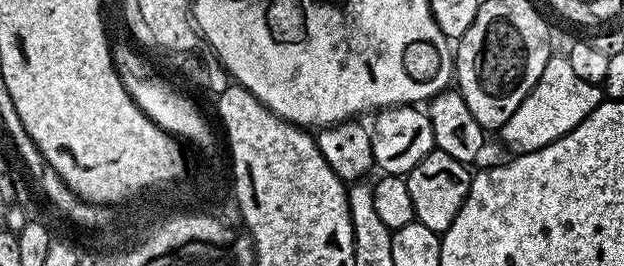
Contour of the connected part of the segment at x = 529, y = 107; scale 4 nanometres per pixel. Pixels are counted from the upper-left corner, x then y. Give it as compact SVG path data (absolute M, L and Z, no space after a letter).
M550 55L547 66L543 66L543 74L539 74L539 82L519 102L519 110L507 118L505 125L499 129L501 140L510 148L510 153L520 154L522 152L534 152L575 130L591 110L595 110L603 103L602 85L586 82L575 74L568 55Z

